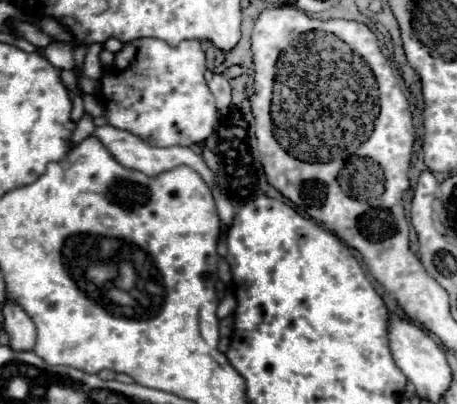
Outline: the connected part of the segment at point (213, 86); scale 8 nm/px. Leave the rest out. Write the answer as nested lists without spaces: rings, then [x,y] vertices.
[[[215,74],[213,80],[209,82],[209,90],[215,96],[215,102],[217,102],[219,110],[229,106],[229,102],[231,102],[231,86],[229,86],[227,78],[223,78],[221,74]]]

